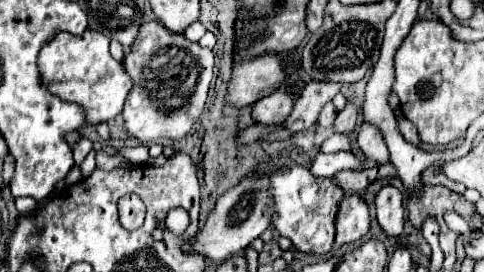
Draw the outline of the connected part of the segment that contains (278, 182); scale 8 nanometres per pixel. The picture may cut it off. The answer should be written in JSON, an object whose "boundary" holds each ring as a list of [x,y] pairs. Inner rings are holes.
{"boundary":[[[292,163],[288,171],[276,171],[276,175],[272,175],[272,195],[276,195],[276,215],[272,217],[272,225],[282,237],[288,237],[294,247],[304,253],[326,253],[332,249],[336,237],[336,213],[344,197],[344,191],[334,179],[314,177],[308,167]]]}

